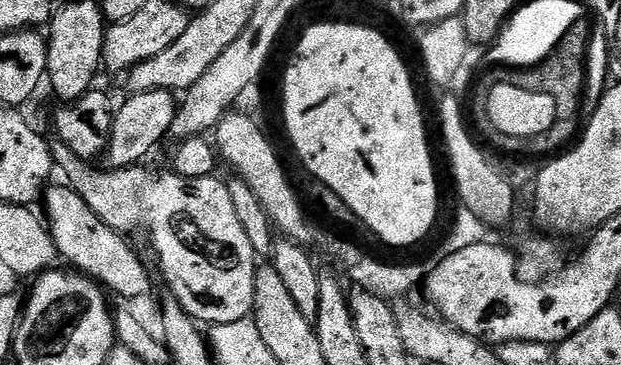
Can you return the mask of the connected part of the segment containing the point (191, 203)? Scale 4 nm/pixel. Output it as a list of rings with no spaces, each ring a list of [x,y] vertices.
[[[60,141],[52,144],[54,164],[66,175],[68,186],[91,205],[95,213],[108,227],[120,235],[132,236],[132,231],[142,227],[149,231],[149,243],[155,254],[161,258],[161,275],[169,286],[168,294],[179,301],[179,305],[196,319],[198,324],[227,325],[240,319],[250,318],[255,297],[255,277],[259,266],[259,256],[253,251],[243,231],[242,222],[235,213],[228,182],[220,183],[217,177],[207,179],[184,179],[172,173],[156,175],[148,171],[145,165],[134,165],[124,169],[104,169],[96,171],[92,162],[80,159],[67,145]]]

